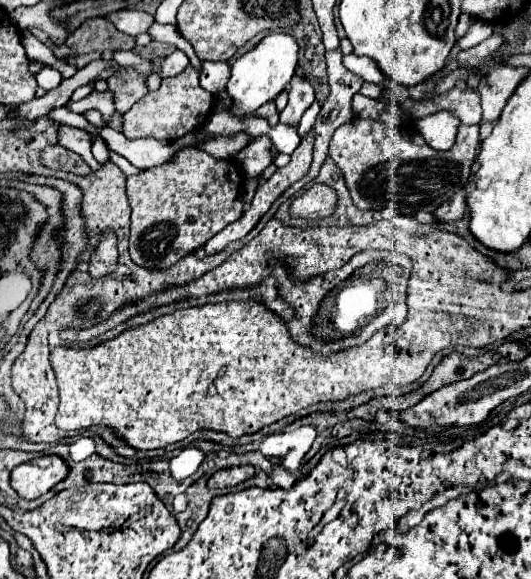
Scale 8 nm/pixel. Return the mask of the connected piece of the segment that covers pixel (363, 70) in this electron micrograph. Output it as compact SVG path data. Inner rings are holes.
M350 53L350 55L344 55L342 63L344 63L344 67L346 67L348 71L360 75L360 77L362 77L364 81L368 81L368 83L382 83L382 81L386 81L384 73L378 71L376 63L370 61L370 59L366 59L366 57L356 57L356 55Z

